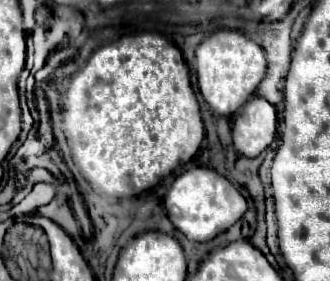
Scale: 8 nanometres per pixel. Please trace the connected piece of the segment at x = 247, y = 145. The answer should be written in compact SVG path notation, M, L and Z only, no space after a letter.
M254 95L232 119L234 147L244 157L260 155L276 137L276 109Z

